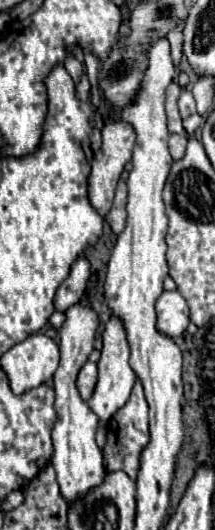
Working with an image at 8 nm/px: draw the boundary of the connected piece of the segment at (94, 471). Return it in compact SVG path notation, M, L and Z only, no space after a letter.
M82 302L70 306L66 310L66 320L60 328L60 366L54 372L54 390L56 390L56 412L58 420L52 430L52 442L54 442L54 454L52 454L52 466L58 476L62 498L70 504L70 500L78 500L82 492L90 492L94 484L102 484L102 476L106 476L102 452L94 442L96 428L98 428L98 416L88 408L88 404L80 398L76 390L76 376L80 368L88 362L90 352L94 350L94 338L96 330L100 326L98 312L92 306L84 306Z

